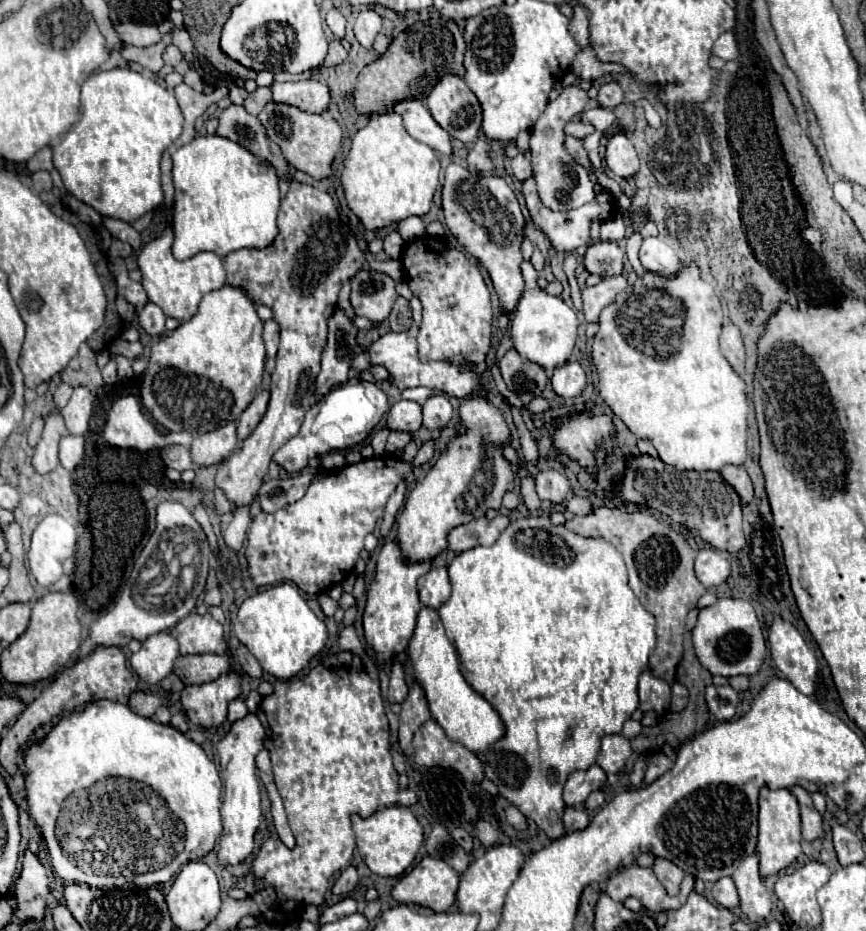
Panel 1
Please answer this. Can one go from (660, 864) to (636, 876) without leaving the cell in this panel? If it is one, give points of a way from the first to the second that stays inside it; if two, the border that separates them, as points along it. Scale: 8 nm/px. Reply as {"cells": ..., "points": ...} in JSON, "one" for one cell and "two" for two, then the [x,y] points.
{"cells":"two","points":[[652,868],[657,879],[665,886],[667,893],[672,896],[679,894],[680,886],[686,873]]}

